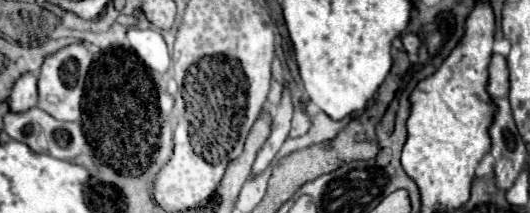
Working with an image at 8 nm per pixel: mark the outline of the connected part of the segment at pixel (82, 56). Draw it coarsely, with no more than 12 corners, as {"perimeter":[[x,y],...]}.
{"perimeter":[[69,45],[45,59],[39,103],[61,121],[81,117],[93,55]]}

